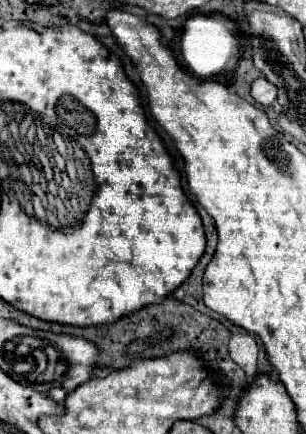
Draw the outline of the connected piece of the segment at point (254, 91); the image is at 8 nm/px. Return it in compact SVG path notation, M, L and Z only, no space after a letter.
M257 78L253 82L253 86L251 86L251 96L253 96L255 102L259 102L263 106L271 106L275 102L275 98L277 98L277 88L269 80Z

